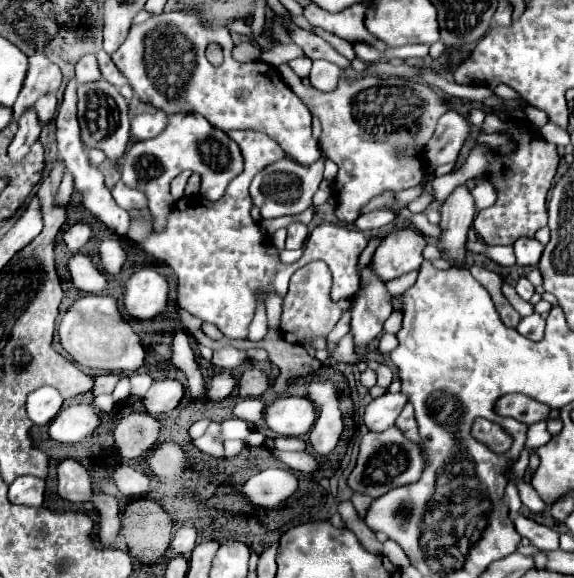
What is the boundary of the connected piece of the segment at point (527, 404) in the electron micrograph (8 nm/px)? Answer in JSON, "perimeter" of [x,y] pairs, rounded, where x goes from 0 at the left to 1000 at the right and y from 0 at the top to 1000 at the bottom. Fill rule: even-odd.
{"perimeter":[[[880,682],[862,696],[862,713],[869,720],[897,723],[918,737],[953,727],[960,706],[953,699],[943,699],[915,682]]]}

